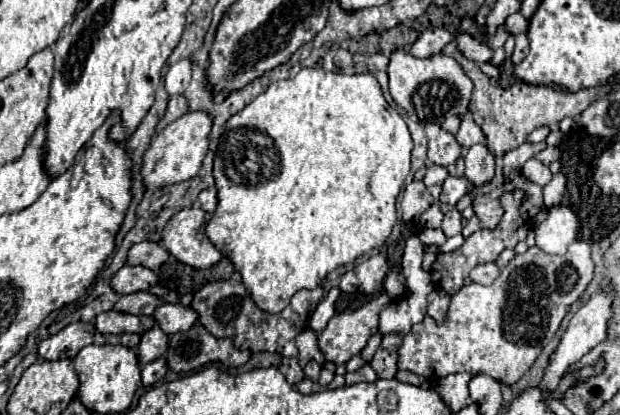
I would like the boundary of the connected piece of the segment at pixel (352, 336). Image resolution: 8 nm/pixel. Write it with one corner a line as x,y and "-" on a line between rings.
380,293
364,307
337,312
320,333
318,343
328,361
342,365
360,353
368,339
378,331
378,313
390,303
386,293

